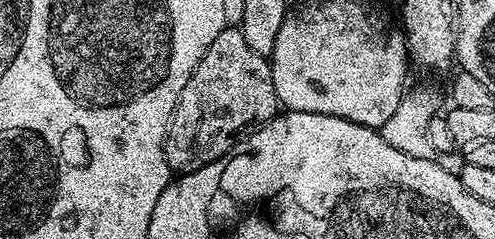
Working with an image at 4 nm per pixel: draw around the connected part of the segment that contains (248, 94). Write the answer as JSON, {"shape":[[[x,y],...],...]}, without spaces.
{"shape":[[[239,28],[218,32],[214,44],[206,48],[206,56],[198,60],[198,68],[186,80],[182,96],[172,113],[164,137],[164,155],[169,171],[189,174],[218,160],[242,138],[254,133],[275,118],[278,101],[271,76],[269,59],[258,56]]]}

